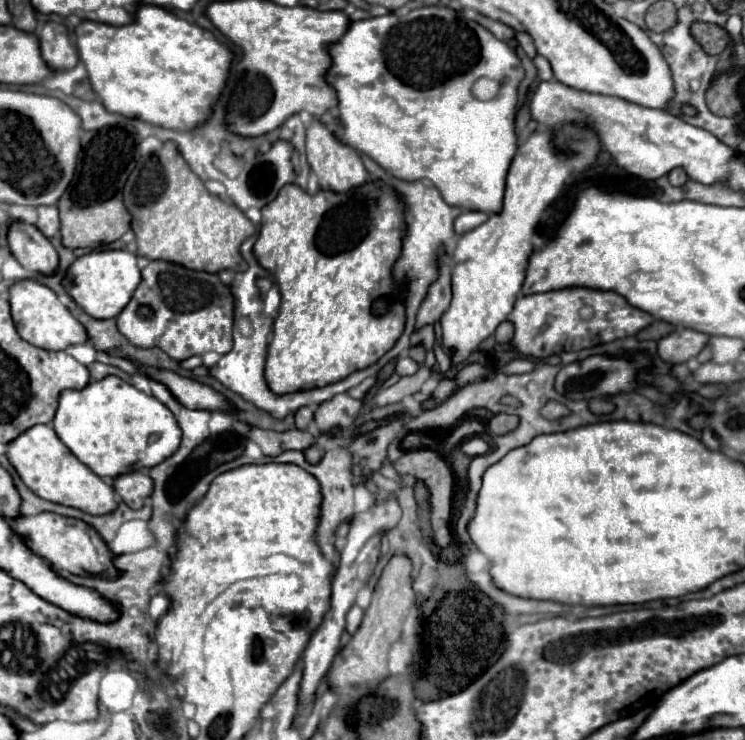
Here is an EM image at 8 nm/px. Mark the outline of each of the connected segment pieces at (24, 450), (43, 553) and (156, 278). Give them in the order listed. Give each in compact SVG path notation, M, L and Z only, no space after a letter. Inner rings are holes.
M37 424L11 440L7 444L7 458L25 486L43 500L71 506L87 514L109 514L117 506L113 486L105 484L93 470L79 462L49 424Z
M41 512L35 516L25 516L19 514L17 518L9 520L9 526L15 534L19 534L27 548L49 562L55 570L63 570L69 574L79 574L79 576L101 576L109 572L109 578L115 578L115 566L111 566L113 554L107 550L105 542L95 534L91 526L87 526L83 520L59 516L53 512Z
M155 260L141 270L141 282L131 298L131 302L117 316L119 332L137 348L161 348L173 360L185 360L191 356L203 356L209 350L225 354L231 350L231 328L233 328L233 310L231 310L231 292L219 280L217 274L193 272L179 264Z

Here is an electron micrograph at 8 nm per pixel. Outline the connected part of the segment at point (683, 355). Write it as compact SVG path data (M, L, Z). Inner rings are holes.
M679 328L659 340L659 356L665 362L681 364L697 356L705 348L707 342L709 342L707 334L701 334L689 328Z

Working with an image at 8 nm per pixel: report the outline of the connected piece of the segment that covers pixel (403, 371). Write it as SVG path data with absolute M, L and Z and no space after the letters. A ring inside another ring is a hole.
M405 356L405 358L401 358L401 360L397 362L395 370L397 370L399 376L411 376L411 374L415 374L415 372L419 370L419 364L417 364L413 358Z

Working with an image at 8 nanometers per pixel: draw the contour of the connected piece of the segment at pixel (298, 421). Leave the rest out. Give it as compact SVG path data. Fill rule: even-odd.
M305 406L303 410L299 410L299 414L295 414L295 426L297 426L299 430L307 430L309 424L313 422L313 416L315 416L313 406Z

